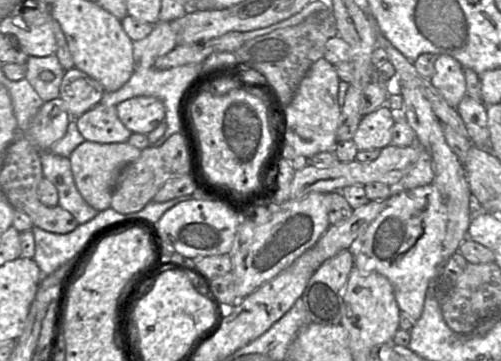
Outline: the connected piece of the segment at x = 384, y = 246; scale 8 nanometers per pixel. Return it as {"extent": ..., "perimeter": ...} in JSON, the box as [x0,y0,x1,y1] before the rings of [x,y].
{"extent":[354,184,447,321],"perimeter":[[[429,184],[410,190],[395,188],[386,200],[385,208],[356,240],[354,266],[362,272],[375,272],[386,277],[394,288],[400,310],[417,321],[424,309],[427,289],[444,267],[442,245],[446,227],[447,209],[436,186]]]}

